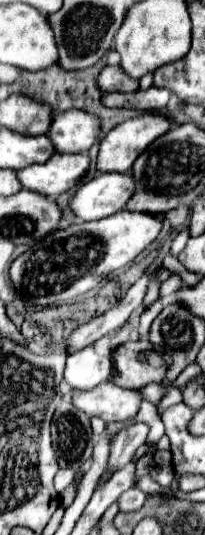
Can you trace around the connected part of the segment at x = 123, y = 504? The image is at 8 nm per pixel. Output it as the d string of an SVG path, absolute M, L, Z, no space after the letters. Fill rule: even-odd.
M130 488L118 498L118 508L120 512L136 512L142 508L144 502L146 502L146 494L138 488Z

